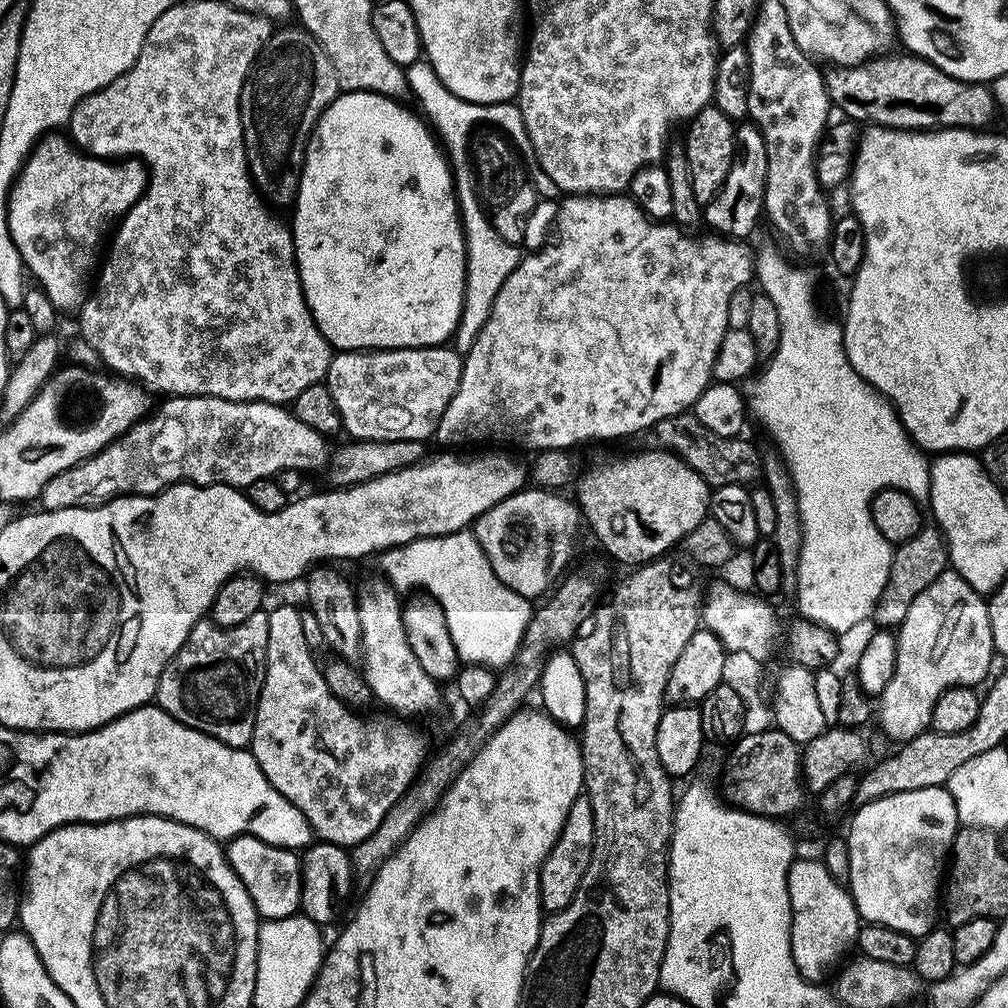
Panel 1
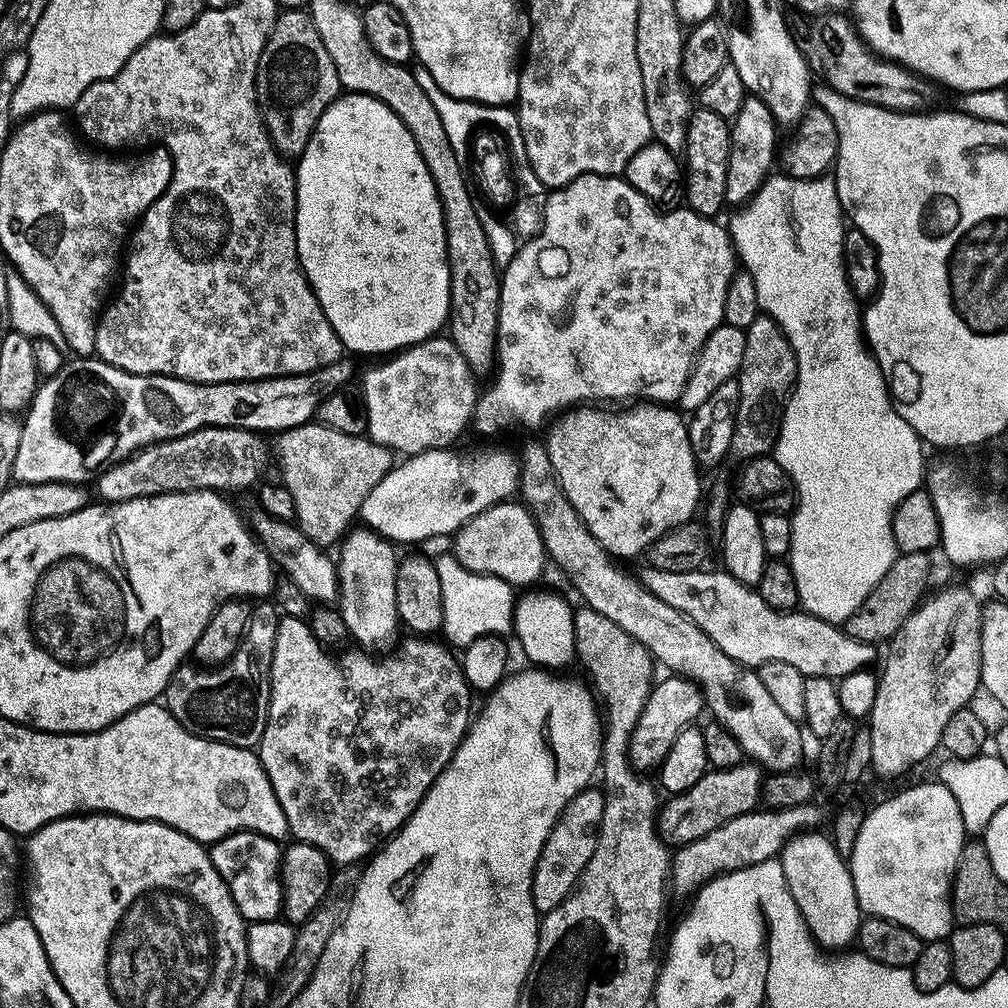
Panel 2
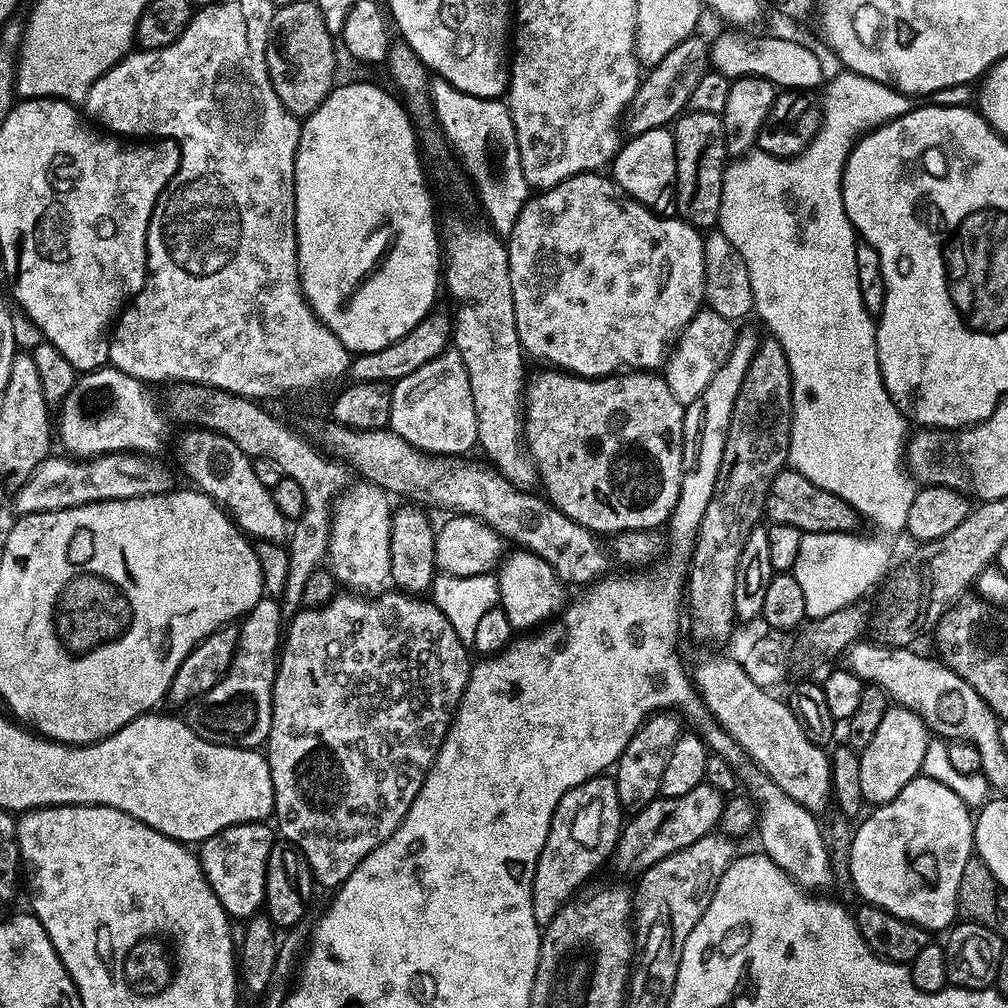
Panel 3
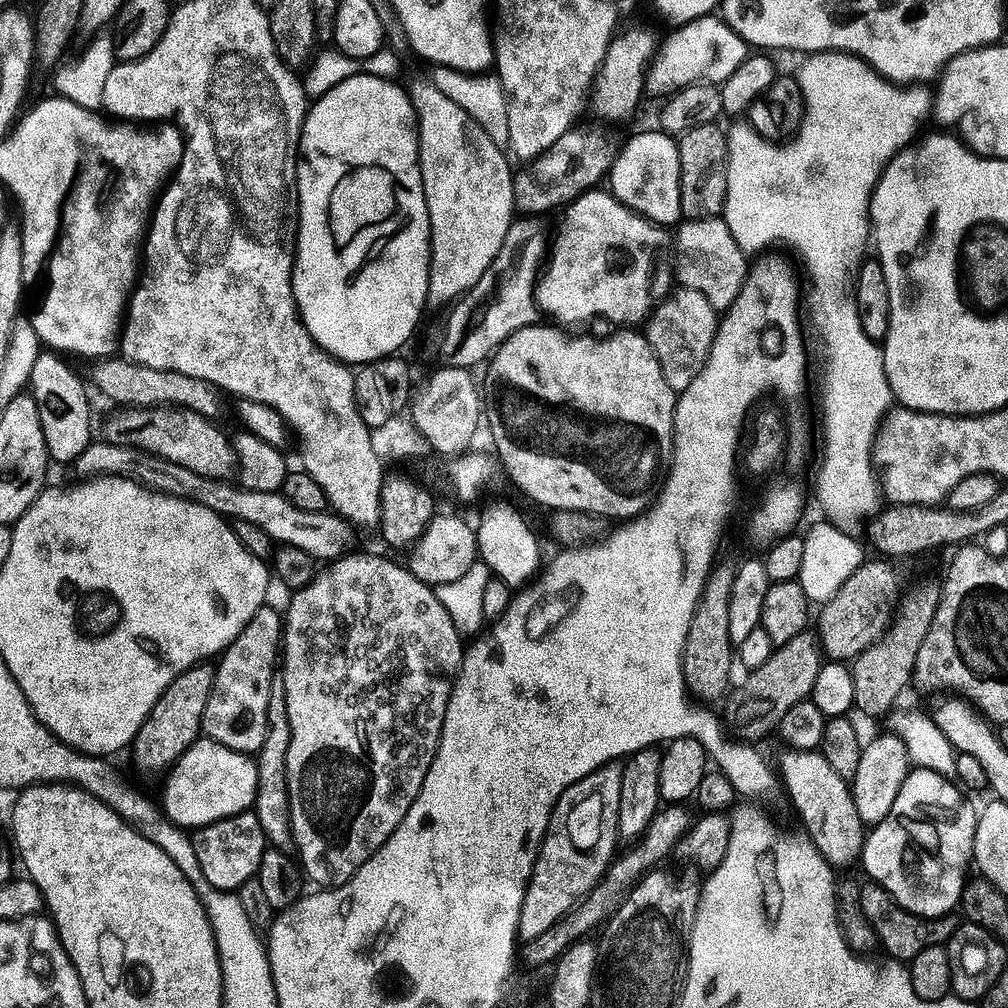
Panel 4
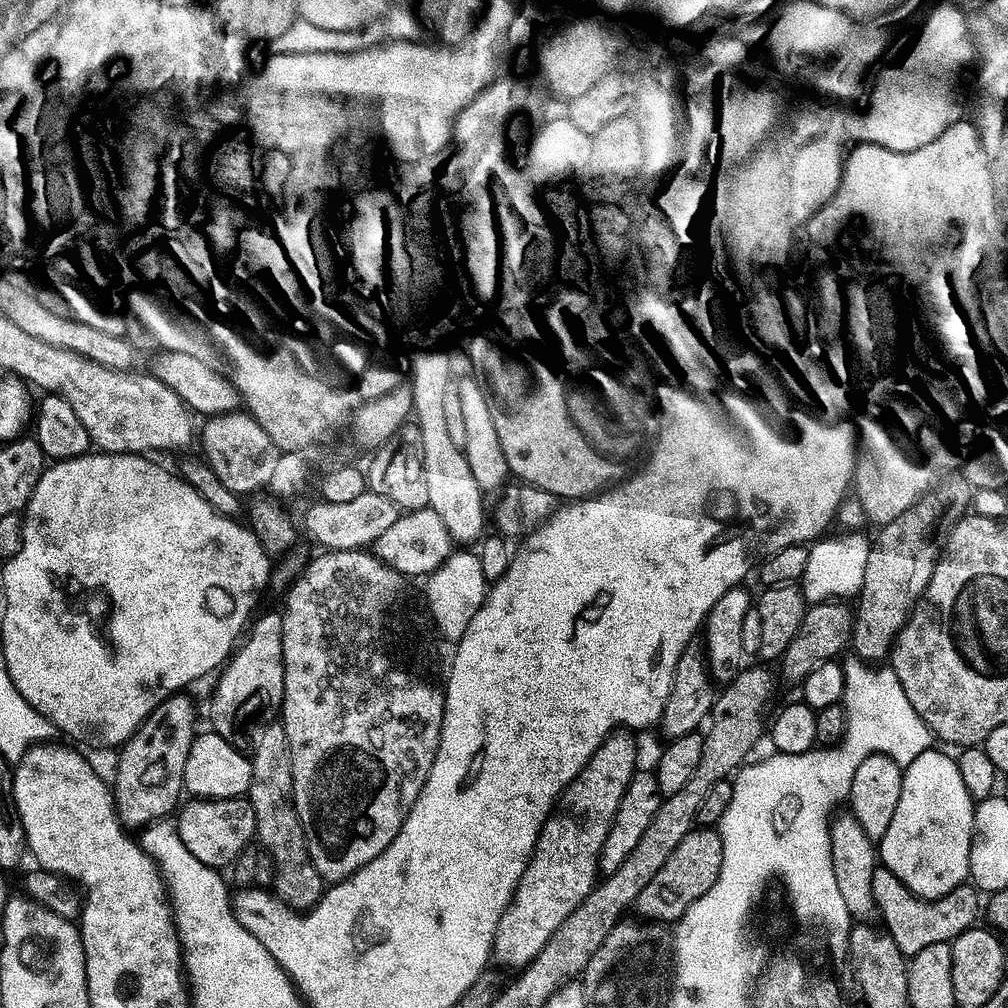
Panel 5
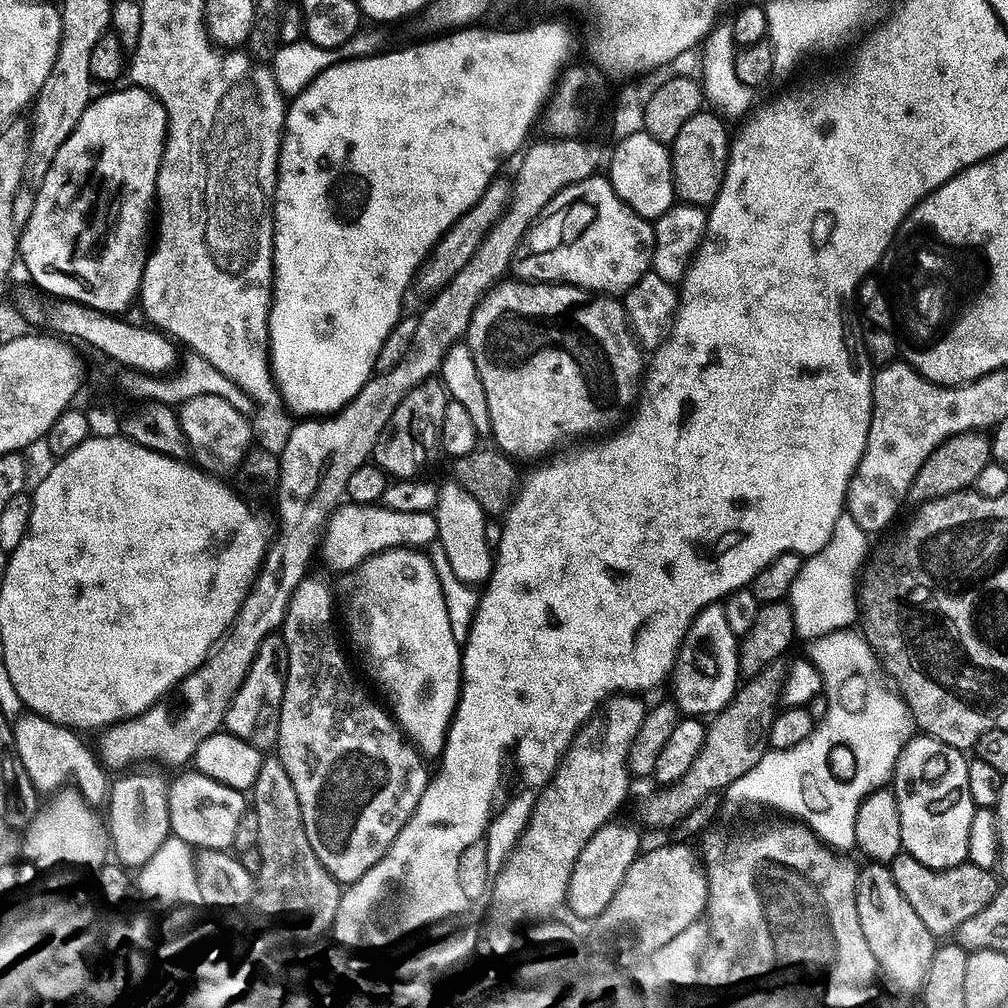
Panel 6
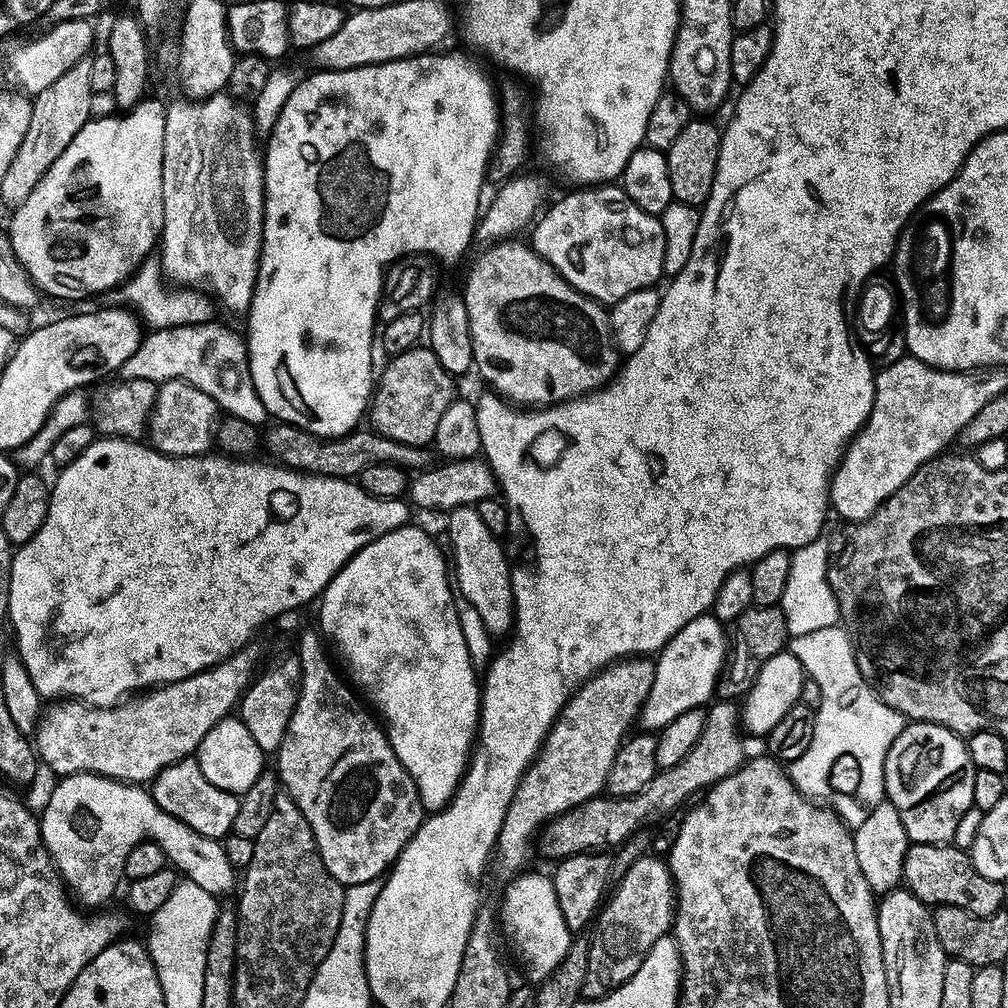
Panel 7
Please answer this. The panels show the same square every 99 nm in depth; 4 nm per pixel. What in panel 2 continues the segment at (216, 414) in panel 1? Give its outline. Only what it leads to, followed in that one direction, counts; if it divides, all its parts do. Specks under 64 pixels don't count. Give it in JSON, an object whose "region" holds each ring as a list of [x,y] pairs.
{"region":[[[204,428],[196,433],[188,434],[186,437],[180,437],[177,440],[162,442],[161,444],[151,444],[149,448],[144,448],[141,452],[137,452],[135,456],[128,460],[121,460],[109,467],[107,471],[99,477],[100,480],[100,496],[101,501],[107,502],[109,505],[125,504],[131,500],[141,500],[142,498],[154,498],[155,496],[169,496],[170,494],[182,494],[183,492],[218,492],[221,494],[229,494],[228,492],[240,492],[243,488],[255,489],[261,483],[262,477],[269,471],[268,452],[270,456],[270,446],[263,435],[249,432],[246,429],[238,428]]]}

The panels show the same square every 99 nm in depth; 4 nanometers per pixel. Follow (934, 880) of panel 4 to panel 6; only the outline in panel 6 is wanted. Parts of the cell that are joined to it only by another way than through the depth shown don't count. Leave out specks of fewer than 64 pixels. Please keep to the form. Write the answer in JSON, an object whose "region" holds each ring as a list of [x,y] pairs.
{"region":[[[917,735],[896,763],[894,793],[901,816],[901,846],[922,866],[936,872],[969,863],[970,830],[977,811],[970,798],[969,757],[961,749]]]}

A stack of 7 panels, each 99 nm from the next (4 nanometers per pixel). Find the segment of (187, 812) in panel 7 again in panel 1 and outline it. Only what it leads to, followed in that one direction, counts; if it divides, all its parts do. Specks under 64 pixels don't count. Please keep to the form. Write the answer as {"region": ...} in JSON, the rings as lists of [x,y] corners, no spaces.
{"region":[[[238,836],[227,845],[228,864],[250,894],[261,921],[285,920],[301,911],[304,865],[293,849],[279,848],[253,836]]]}

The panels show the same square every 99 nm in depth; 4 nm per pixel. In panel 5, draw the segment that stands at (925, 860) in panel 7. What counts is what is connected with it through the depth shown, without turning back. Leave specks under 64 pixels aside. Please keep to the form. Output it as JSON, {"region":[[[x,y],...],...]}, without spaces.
{"region":[[[877,866],[874,870],[874,886],[872,887],[874,890],[874,902],[876,903],[876,911],[879,914],[880,918],[884,918],[884,924],[883,927],[886,929],[888,935],[892,936],[894,938],[894,942],[898,946],[898,950],[902,950],[903,952],[907,953],[909,951],[910,946],[908,945],[908,936],[912,940],[916,940],[915,947],[917,949],[921,949],[928,946],[935,946],[938,943],[946,943],[946,944],[952,944],[954,940],[958,939],[960,935],[966,934],[968,931],[975,929],[977,927],[978,922],[976,922],[976,919],[981,919],[982,916],[982,900],[980,904],[980,899],[982,899],[981,893],[977,891],[975,887],[972,886],[965,886],[962,888],[959,888],[958,890],[954,890],[950,895],[948,895],[946,898],[942,898],[941,900],[919,900],[914,893],[910,889],[905,886],[902,882],[898,882],[898,878],[894,878],[894,874],[890,874],[890,870],[883,866]]]}

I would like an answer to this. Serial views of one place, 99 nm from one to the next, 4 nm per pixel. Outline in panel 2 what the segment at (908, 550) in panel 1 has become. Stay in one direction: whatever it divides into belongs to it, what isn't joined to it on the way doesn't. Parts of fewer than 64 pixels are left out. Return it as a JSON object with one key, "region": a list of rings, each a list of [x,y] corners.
{"region":[[[927,552],[909,556],[897,555],[894,566],[886,574],[886,578],[882,578],[882,582],[873,590],[870,598],[866,598],[862,607],[848,619],[846,632],[858,642],[873,646],[887,645],[893,640],[925,599],[928,575],[932,572],[932,558]]]}

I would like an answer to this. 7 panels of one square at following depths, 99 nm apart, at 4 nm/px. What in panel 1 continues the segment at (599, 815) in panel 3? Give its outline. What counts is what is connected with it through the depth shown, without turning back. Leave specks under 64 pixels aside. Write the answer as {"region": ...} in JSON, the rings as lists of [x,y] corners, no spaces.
{"region":[[[586,798],[578,799],[570,806],[570,814],[560,832],[554,850],[546,858],[540,871],[540,900],[544,911],[548,914],[564,912],[574,902],[578,890],[582,886],[582,878],[592,865],[596,849],[596,815],[594,806]]]}

